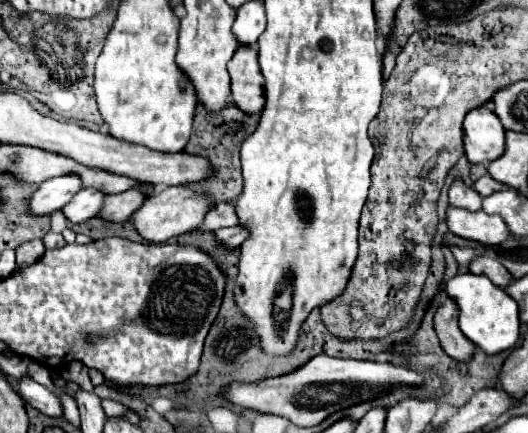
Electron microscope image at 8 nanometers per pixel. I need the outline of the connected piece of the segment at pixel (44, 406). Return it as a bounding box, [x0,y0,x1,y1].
[18,377,64,417]

